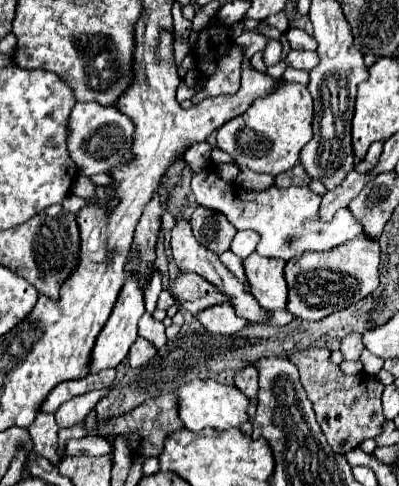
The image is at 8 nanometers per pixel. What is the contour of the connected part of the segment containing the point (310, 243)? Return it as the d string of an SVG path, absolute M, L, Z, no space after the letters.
M208 164L198 174L194 174L192 192L200 206L222 212L236 226L236 230L256 230L262 236L256 252L268 258L290 260L306 250L330 250L364 234L364 226L352 216L348 208L338 210L332 222L320 222L317 203L321 203L322 196L314 193L308 186L270 186L262 192L250 192L224 182L216 174L216 168Z

